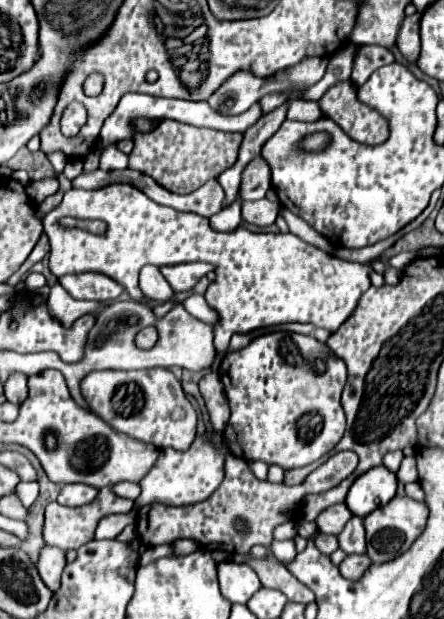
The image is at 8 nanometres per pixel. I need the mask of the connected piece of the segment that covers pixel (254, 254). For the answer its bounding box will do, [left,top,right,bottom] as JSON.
[42,184,370,352]

